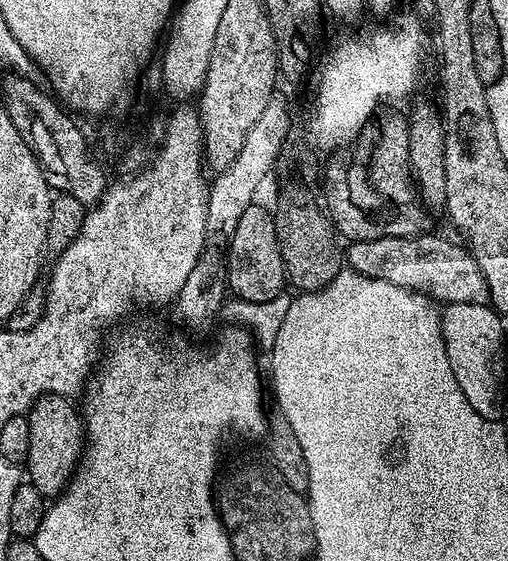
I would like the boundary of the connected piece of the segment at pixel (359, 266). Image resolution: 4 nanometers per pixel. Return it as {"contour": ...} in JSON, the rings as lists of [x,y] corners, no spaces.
{"contour":[[[422,232],[413,234],[409,238],[380,238],[370,242],[354,242],[348,248],[349,266],[357,274],[365,278],[378,278],[378,283],[388,284],[398,290],[414,290],[417,294],[423,294],[426,298],[439,304],[479,304],[489,305],[489,289],[483,272],[474,260],[472,254],[464,245],[452,242],[449,238],[440,238],[437,234]]]}

